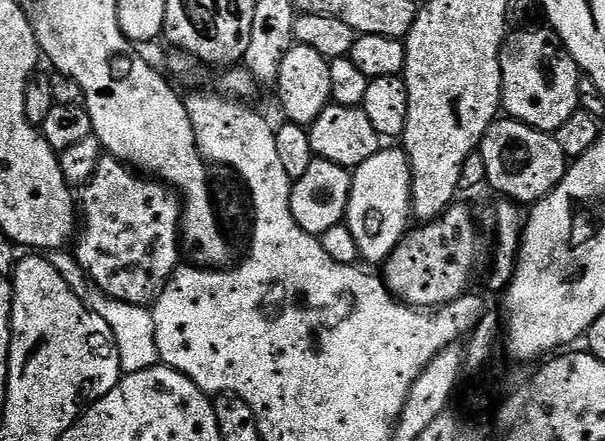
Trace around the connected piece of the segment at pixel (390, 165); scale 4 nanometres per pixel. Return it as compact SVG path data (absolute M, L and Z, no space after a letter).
M381 149L374 153L374 157L355 167L350 175L344 219L354 239L357 256L368 263L383 264L409 230L411 207L412 170L408 165L408 155L402 149Z

